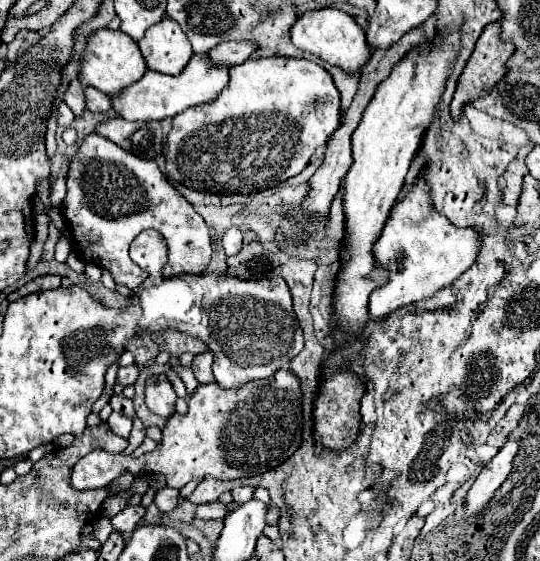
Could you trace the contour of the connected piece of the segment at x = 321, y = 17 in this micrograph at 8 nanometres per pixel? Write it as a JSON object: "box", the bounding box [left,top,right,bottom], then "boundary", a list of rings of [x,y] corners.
{"box":[290,7,372,73],"boundary":[[[332,7],[304,11],[292,25],[290,37],[298,49],[320,57],[322,61],[326,61],[330,65],[338,65],[348,73],[360,71],[372,55],[362,27],[348,13],[344,13],[340,9],[332,9]]]}

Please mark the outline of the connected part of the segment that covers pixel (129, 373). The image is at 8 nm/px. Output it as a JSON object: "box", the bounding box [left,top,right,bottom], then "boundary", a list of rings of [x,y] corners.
{"box":[118,365,138,387],"boundary":[[[136,365],[120,367],[120,369],[118,369],[118,383],[120,383],[122,387],[126,387],[126,385],[134,385],[136,377],[138,377],[138,367],[136,367]]]}

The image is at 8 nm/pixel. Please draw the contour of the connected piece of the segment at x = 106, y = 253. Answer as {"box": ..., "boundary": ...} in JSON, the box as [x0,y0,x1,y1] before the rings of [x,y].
{"box":[64,135,210,289],"boundary":[[[88,135],[82,143],[82,147],[78,149],[78,153],[74,155],[74,161],[70,163],[70,171],[68,171],[68,179],[66,179],[66,199],[64,199],[64,219],[72,231],[72,237],[76,239],[76,253],[82,255],[84,261],[96,263],[104,269],[108,269],[114,277],[116,283],[126,285],[128,289],[136,289],[142,285],[142,281],[146,279],[146,273],[128,257],[128,243],[134,239],[136,233],[144,231],[144,229],[156,229],[158,233],[162,233],[162,237],[168,243],[168,263],[162,269],[164,277],[174,277],[174,275],[182,275],[182,273],[204,273],[208,263],[210,263],[210,231],[202,219],[202,215],[198,215],[192,207],[192,203],[188,203],[166,179],[166,175],[160,171],[158,163],[152,159],[140,159],[136,155],[130,155],[128,151],[124,151],[122,147],[110,143],[108,139],[102,139],[100,135]]]}

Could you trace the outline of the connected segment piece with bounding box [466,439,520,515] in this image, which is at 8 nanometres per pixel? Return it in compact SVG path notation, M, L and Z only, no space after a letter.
M508 439L504 443L504 447L500 449L498 459L494 459L494 463L484 465L482 475L478 475L478 479L474 481L474 485L470 487L470 491L466 495L466 515L480 511L492 499L494 491L508 479L508 475L512 471L512 461L514 461L518 449L520 449L520 441Z

